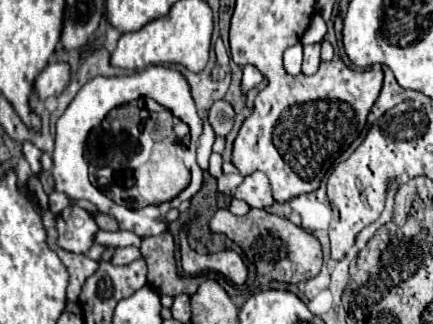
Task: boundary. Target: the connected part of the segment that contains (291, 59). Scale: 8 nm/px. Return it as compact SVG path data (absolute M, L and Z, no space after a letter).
M298 42L296 46L292 46L284 52L284 68L288 74L296 76L296 74L300 74L300 66L302 66L302 44Z

